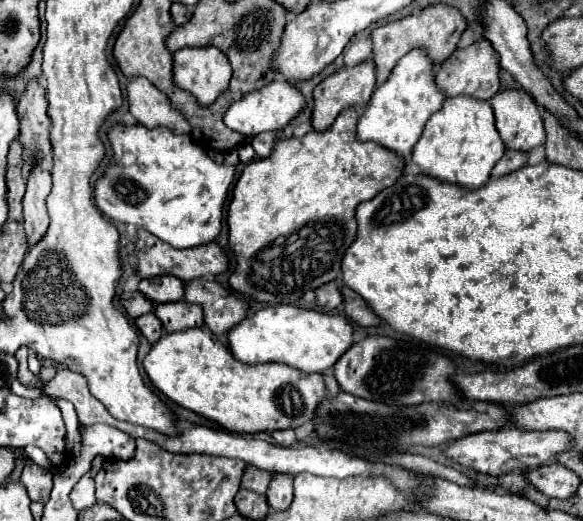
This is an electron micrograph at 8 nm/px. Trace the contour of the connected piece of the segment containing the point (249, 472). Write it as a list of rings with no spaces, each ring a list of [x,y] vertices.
[[[245,467],[245,473],[243,473],[243,481],[241,481],[241,487],[249,489],[249,491],[255,491],[255,493],[265,493],[265,487],[269,487],[269,479],[273,477],[271,471],[261,471],[257,467]]]

